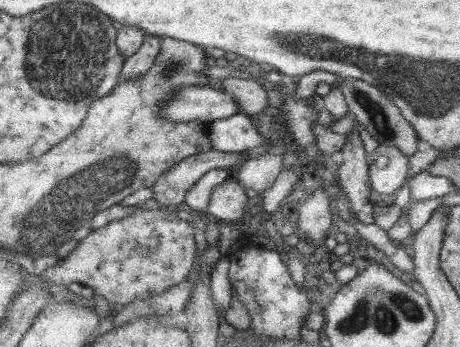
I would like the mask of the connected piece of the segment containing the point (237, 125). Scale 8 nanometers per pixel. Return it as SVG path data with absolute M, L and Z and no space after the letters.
M243 113L208 123L208 136L212 149L225 153L247 153L249 149L269 144L255 130L250 115Z

